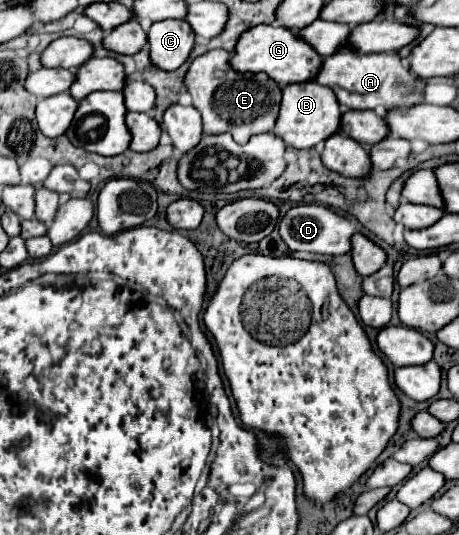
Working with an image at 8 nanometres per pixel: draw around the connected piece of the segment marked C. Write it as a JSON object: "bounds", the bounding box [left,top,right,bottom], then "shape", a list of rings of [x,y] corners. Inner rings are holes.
{"bounds":[147,21,193,71],"shape":[[[157,21],[147,31],[151,63],[163,71],[173,71],[185,63],[193,49],[193,31],[187,21]]]}

